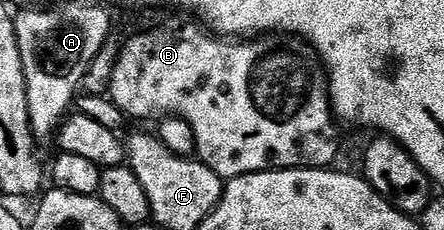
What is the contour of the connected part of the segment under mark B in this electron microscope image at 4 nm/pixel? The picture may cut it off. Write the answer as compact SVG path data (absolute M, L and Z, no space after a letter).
M193 19L191 21L167 21L156 29L147 29L136 37L122 42L119 57L112 69L109 84L111 102L128 118L136 117L139 121L147 121L150 117L162 119L164 117L180 117L193 129L193 139L198 160L213 170L218 177L230 179L240 177L246 173L267 173L271 169L326 169L334 166L335 156L339 153L339 141L335 138L337 118L331 111L329 100L329 85L320 72L321 62L315 56L310 45L304 43L294 35L260 35L254 39L228 39L222 35L212 35L206 28Z

